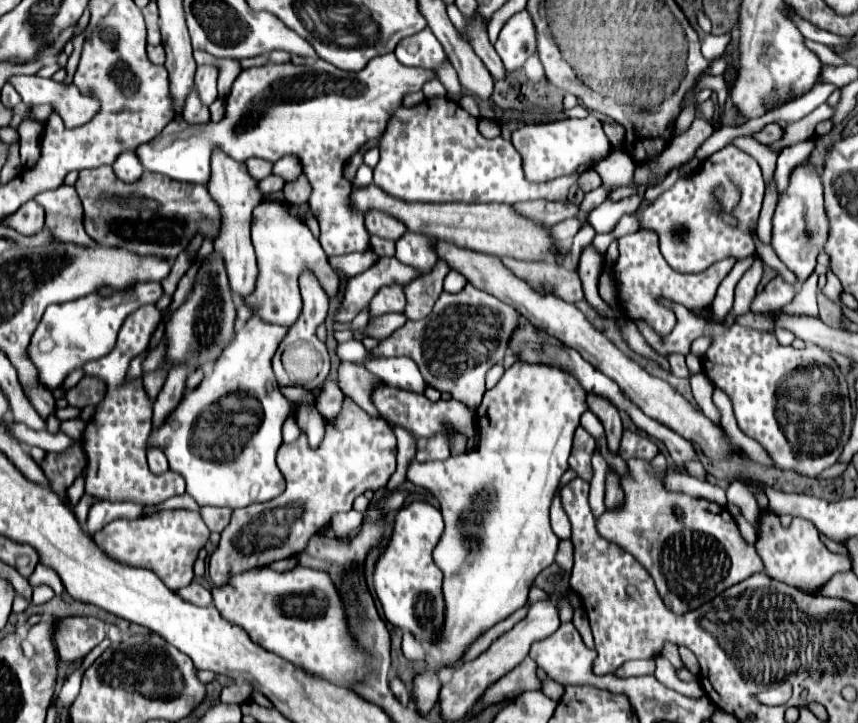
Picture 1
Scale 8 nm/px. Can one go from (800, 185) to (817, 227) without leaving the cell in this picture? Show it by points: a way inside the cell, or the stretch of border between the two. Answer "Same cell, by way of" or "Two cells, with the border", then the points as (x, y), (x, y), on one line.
Same cell, by way of (812, 212)

